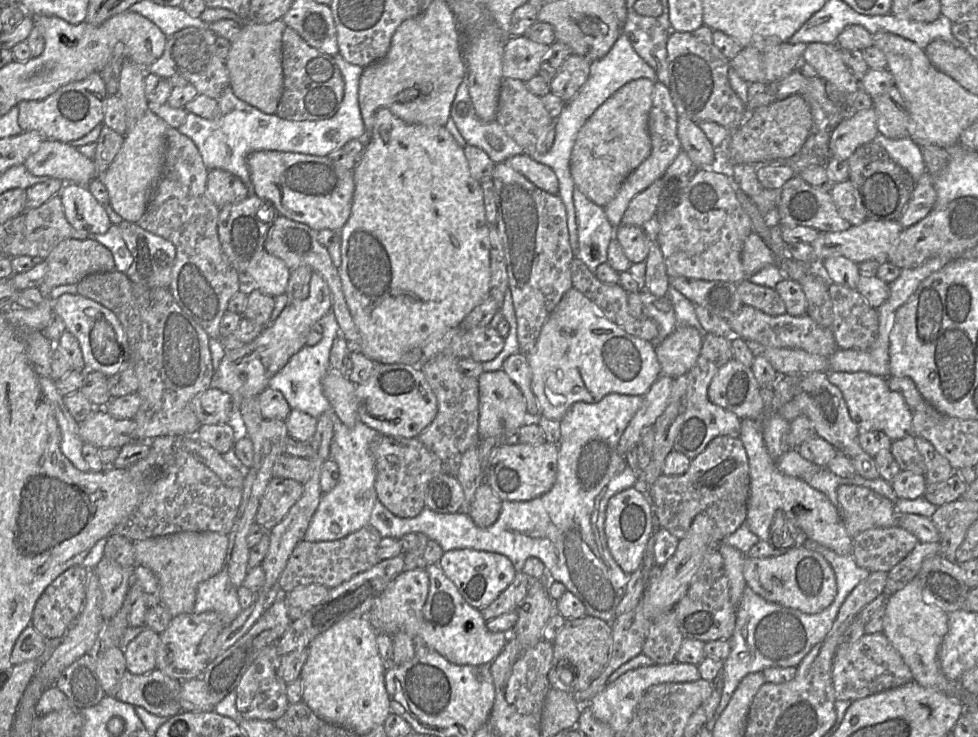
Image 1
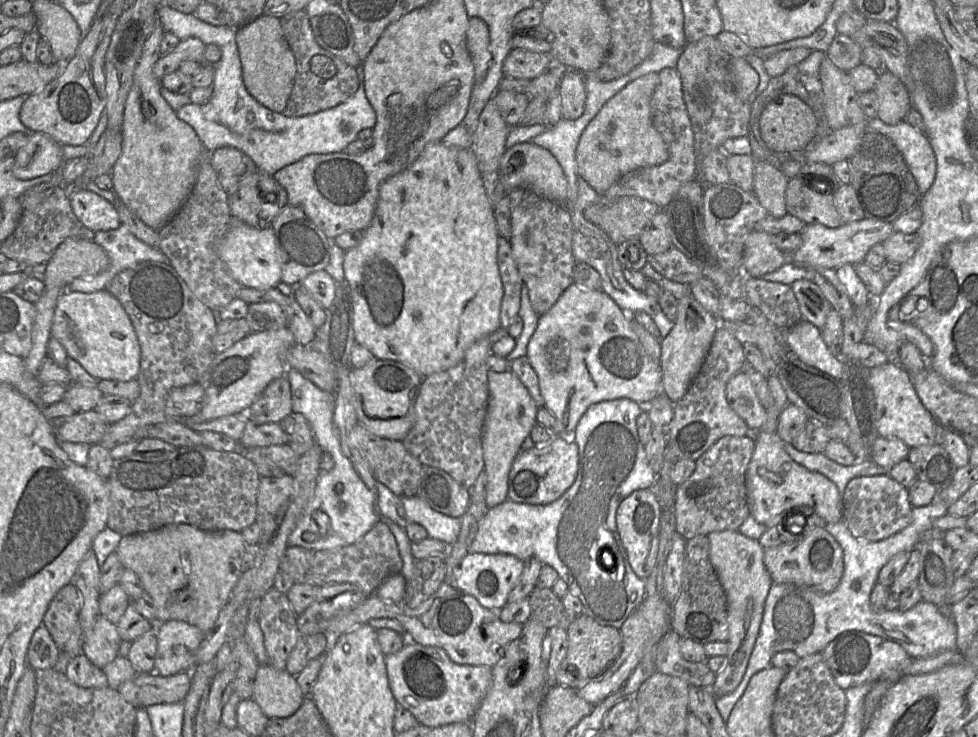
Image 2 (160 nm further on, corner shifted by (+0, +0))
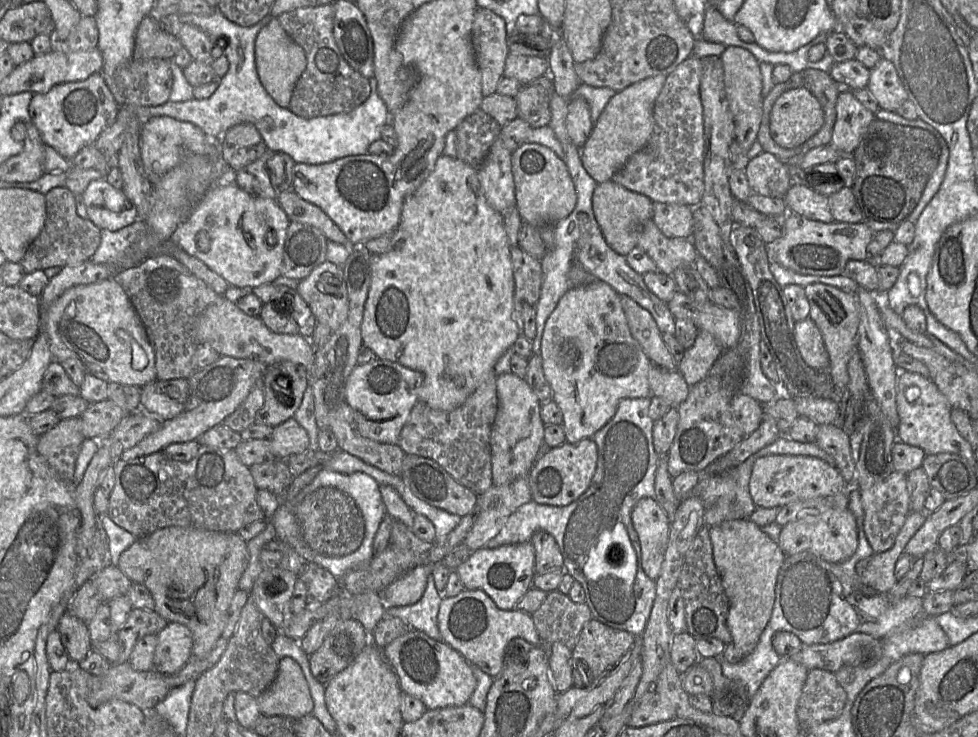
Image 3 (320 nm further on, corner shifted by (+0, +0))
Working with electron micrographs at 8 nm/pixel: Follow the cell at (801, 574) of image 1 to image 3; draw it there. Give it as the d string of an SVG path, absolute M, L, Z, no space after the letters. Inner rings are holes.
M833 508L817 516L797 518L782 527L777 544L786 557L808 551L830 563L844 562L853 555L858 546L856 520L848 508Z

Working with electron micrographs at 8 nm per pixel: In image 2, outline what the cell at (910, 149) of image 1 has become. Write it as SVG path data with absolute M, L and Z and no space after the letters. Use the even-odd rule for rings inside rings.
M878 117L866 122L867 130L887 136L899 149L923 196L933 185L937 170L934 150L925 133L906 121L889 125Z

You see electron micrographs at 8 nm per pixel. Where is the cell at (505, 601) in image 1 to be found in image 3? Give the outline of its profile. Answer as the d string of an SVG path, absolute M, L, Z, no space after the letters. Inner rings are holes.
M537 531L530 541L535 549L535 575L563 569L563 556L551 534Z

